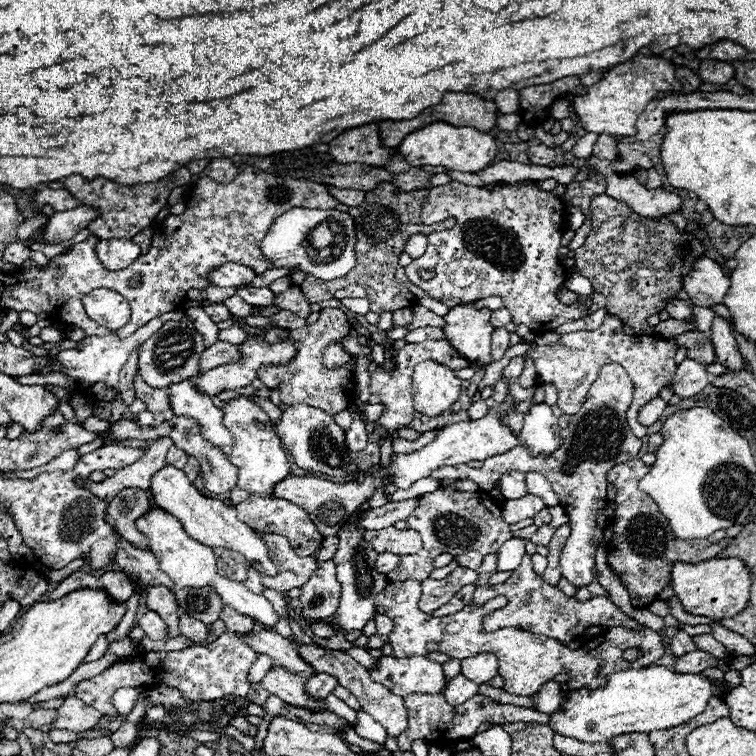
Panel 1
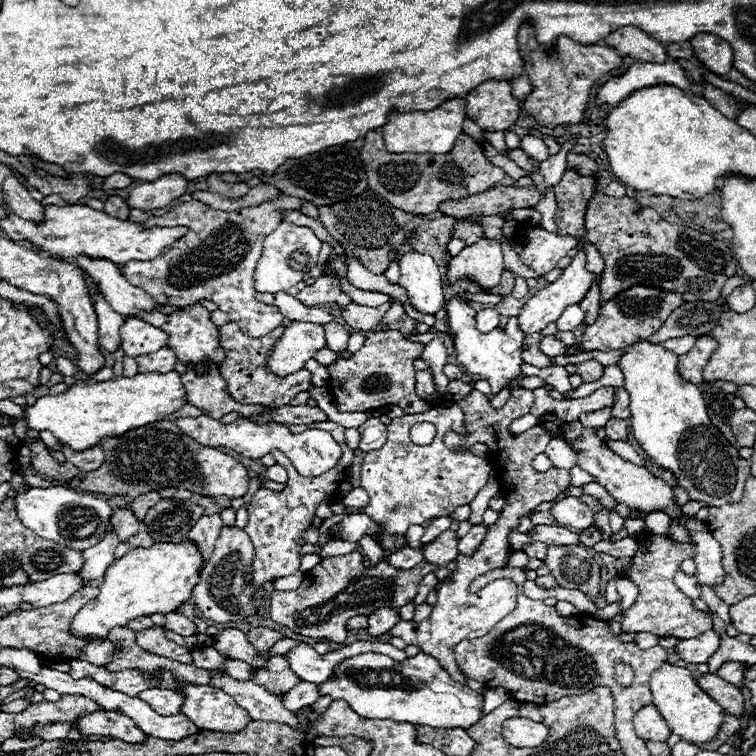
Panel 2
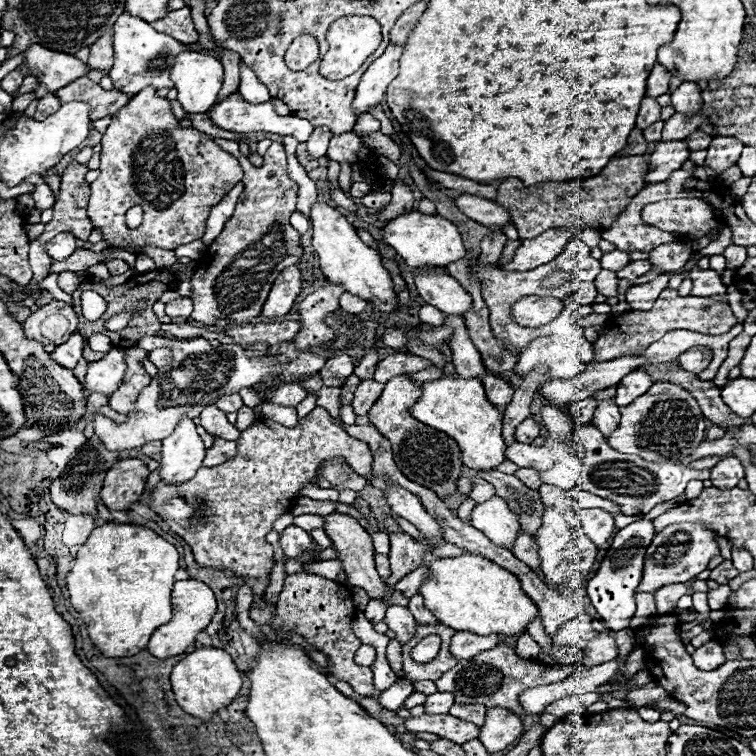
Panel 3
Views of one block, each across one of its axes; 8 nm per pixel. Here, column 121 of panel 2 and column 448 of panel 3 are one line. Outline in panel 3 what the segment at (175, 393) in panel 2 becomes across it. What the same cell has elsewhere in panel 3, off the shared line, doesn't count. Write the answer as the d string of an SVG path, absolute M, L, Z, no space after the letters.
M440 378L422 384L422 398L410 408L410 414L436 430L450 434L460 446L462 462L474 470L492 470L506 460L506 444L502 440L502 414L488 402L484 386L478 378Z

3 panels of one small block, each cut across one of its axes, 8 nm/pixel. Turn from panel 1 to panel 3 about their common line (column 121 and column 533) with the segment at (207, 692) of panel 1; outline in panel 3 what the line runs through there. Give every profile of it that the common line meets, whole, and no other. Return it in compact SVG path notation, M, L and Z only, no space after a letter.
M498 644L494 650L480 652L470 660L460 660L452 670L448 670L446 674L442 674L436 680L436 686L442 692L454 692L458 704L478 702L488 708L500 706L500 708L506 708L506 710L518 714L520 718L526 718L530 714L526 714L526 710L522 710L520 700L518 700L524 690L562 682L562 680L566 680L578 672L586 672L586 670L588 670L586 666L546 666L546 664L540 664L534 660L522 660L516 656L516 652L512 648Z

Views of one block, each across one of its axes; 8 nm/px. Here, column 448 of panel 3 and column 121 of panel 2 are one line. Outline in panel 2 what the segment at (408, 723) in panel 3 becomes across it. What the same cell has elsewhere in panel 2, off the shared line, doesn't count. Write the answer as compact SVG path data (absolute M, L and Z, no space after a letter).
M92 712L78 718L80 730L86 736L108 736L124 742L144 742L146 734L132 722L132 718L114 712Z

